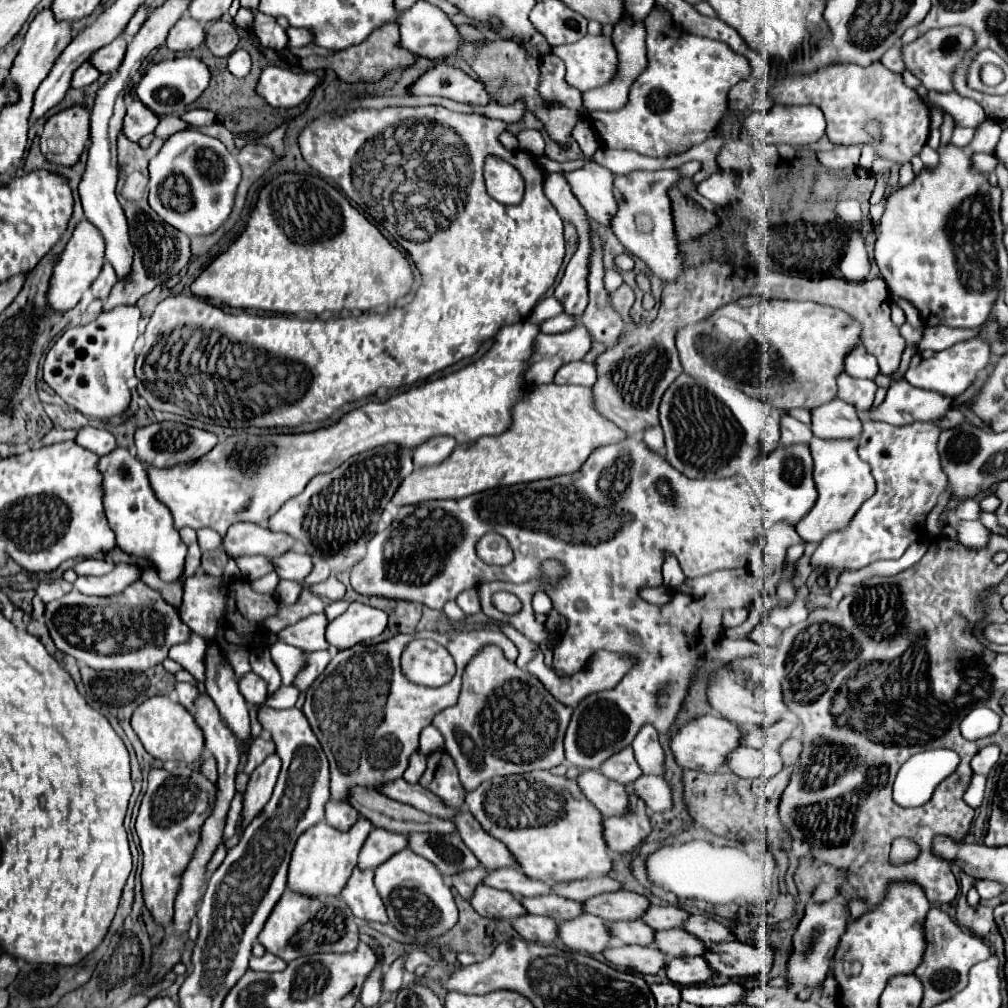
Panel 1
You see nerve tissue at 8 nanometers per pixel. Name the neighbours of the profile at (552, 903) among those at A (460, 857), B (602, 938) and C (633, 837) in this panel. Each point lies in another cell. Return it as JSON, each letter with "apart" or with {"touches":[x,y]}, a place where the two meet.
{"A":"apart","B":{"touches":[571,919]},"C":"apart"}

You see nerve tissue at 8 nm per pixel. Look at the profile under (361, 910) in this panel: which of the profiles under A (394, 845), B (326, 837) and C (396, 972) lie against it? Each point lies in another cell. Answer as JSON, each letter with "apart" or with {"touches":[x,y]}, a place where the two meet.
{"A":{"touches":[365,869]},"B":{"touches":[347,881]},"C":"apart"}

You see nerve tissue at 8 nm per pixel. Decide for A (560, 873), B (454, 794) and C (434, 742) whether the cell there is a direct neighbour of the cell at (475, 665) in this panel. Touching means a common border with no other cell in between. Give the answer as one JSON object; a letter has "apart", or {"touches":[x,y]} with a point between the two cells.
{"A":{"touches":[509,775]},"B":{"touches":[456,769]},"C":{"touches":[441,732]}}

